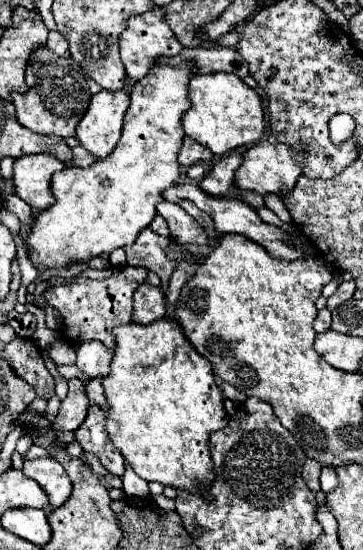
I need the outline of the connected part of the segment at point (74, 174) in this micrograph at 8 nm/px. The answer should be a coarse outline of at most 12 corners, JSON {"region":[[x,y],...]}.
{"region":[[191,63],[135,83],[121,139],[53,175],[33,265],[131,245],[179,181]]}

